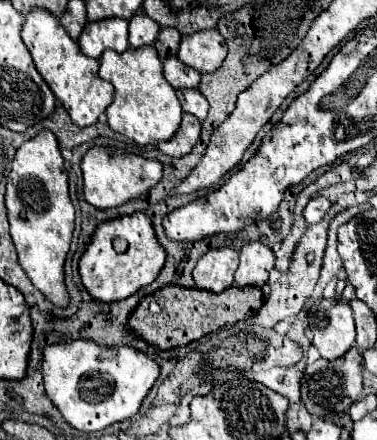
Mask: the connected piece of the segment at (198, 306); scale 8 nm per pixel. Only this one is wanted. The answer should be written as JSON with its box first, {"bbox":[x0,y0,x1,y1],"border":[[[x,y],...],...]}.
{"bbox":[130,284,264,350],"border":[[[170,284],[140,302],[140,306],[130,316],[130,328],[134,328],[134,332],[146,342],[156,344],[160,350],[172,350],[176,346],[186,346],[226,324],[234,324],[238,320],[254,316],[262,304],[264,292],[258,286],[230,286],[228,290],[216,294],[208,290]]]}

